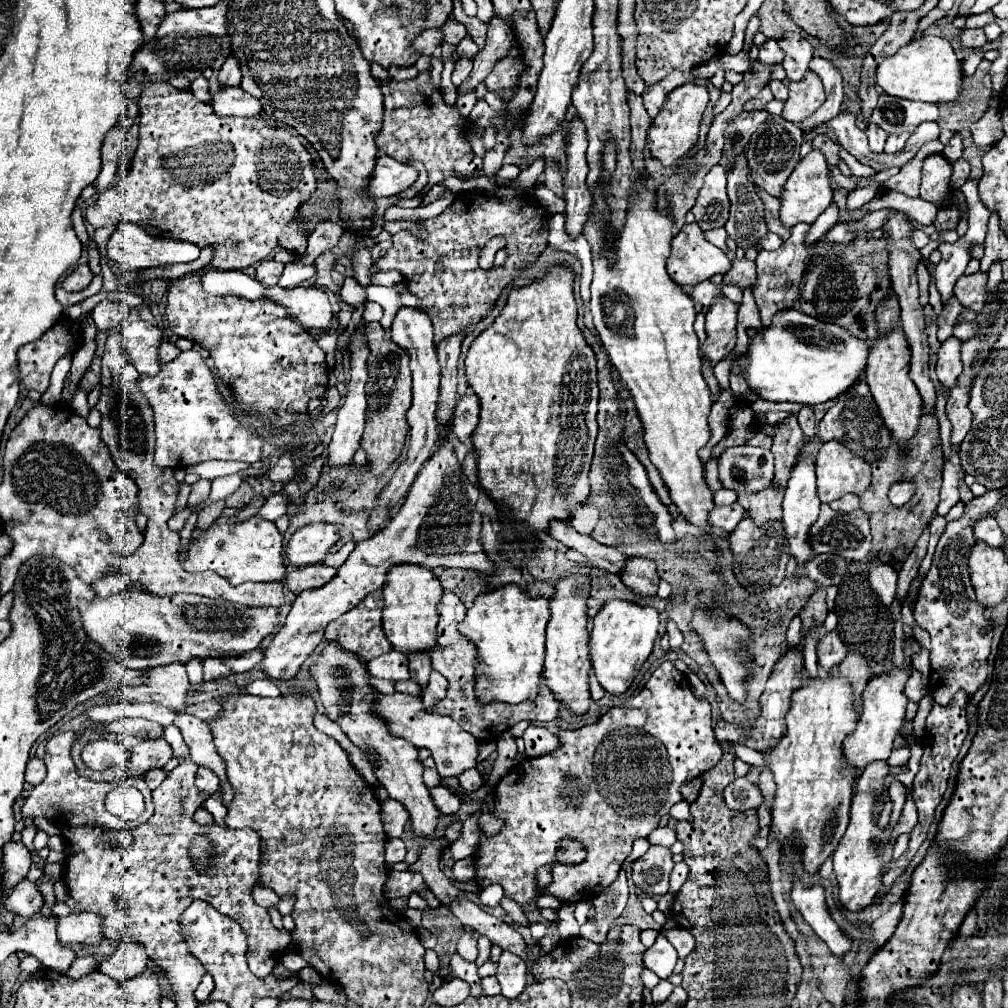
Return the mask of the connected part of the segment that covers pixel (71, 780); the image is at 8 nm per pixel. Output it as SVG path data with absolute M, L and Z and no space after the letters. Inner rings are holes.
M60 732L54 734L48 742L46 742L46 754L44 754L44 764L48 768L48 776L44 778L44 782L40 782L38 786L34 786L34 790L30 792L30 796L26 798L26 804L22 806L22 818L50 818L58 824L66 824L66 826L102 826L106 830L112 828L126 828L132 830L140 824L144 824L152 814L154 814L154 804L152 804L152 790L148 788L144 776L132 776L132 779L122 780L117 784L108 784L108 782L94 782L88 780L84 776L80 776L76 772L76 766L70 758L70 748L76 740L76 732ZM120 784L128 784L128 786L136 786L142 794L144 794L144 802L146 802L146 810L140 814L138 820L134 822L116 822L116 816L106 812L104 808L104 798L108 794L108 788L116 788Z

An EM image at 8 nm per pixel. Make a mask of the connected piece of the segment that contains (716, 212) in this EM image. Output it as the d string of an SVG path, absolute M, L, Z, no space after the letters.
M718 164L706 174L704 186L698 192L692 212L696 216L698 226L708 232L726 224L728 208L730 200L726 196L726 170Z

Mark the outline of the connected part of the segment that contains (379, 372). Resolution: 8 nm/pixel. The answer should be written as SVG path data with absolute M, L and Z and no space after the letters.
M380 322L366 324L366 336L372 348L372 356L368 358L368 412L366 428L362 434L362 448L366 450L366 458L372 464L374 474L382 474L388 464L398 458L404 438L408 434L406 412L412 404L412 374L408 368L410 354L390 340Z

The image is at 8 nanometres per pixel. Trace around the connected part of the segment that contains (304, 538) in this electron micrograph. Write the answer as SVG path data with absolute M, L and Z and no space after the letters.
M320 522L320 524L302 526L290 538L284 550L284 560L286 564L298 566L298 568L308 564L318 564L324 560L330 546L338 542L338 538L340 534L332 524Z

